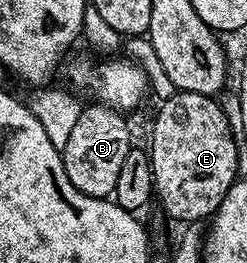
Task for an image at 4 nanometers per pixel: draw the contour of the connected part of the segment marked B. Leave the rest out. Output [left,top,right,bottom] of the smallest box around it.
[62,102,133,198]

